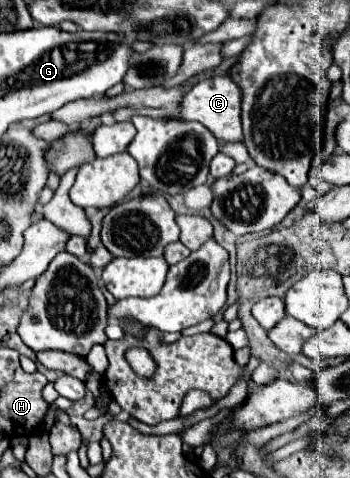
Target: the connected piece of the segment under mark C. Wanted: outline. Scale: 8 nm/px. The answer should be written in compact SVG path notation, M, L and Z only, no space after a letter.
M217 76L213 80L199 82L185 94L181 102L181 118L201 122L219 142L243 142L241 88L229 76Z

